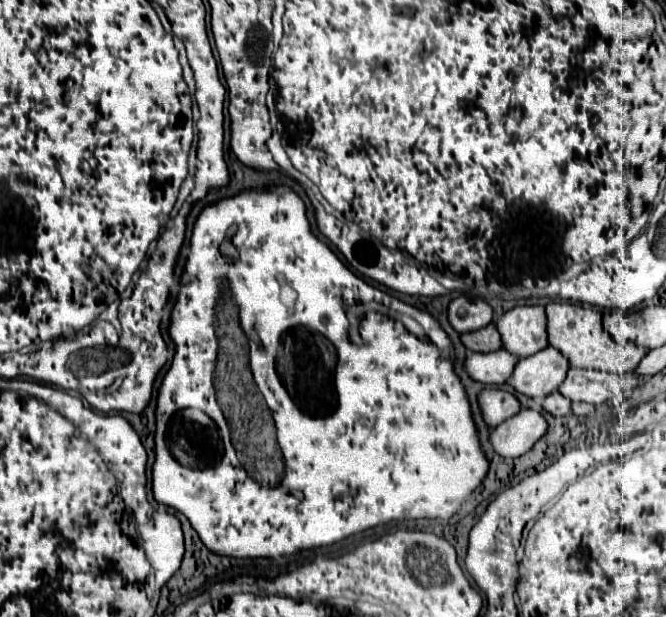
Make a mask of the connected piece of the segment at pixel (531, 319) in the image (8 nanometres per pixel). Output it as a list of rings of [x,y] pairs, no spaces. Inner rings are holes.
[[[516,306],[516,308],[504,312],[498,320],[494,320],[494,326],[498,328],[498,334],[502,336],[502,348],[518,358],[532,356],[548,346],[546,314],[544,314],[542,306]]]

